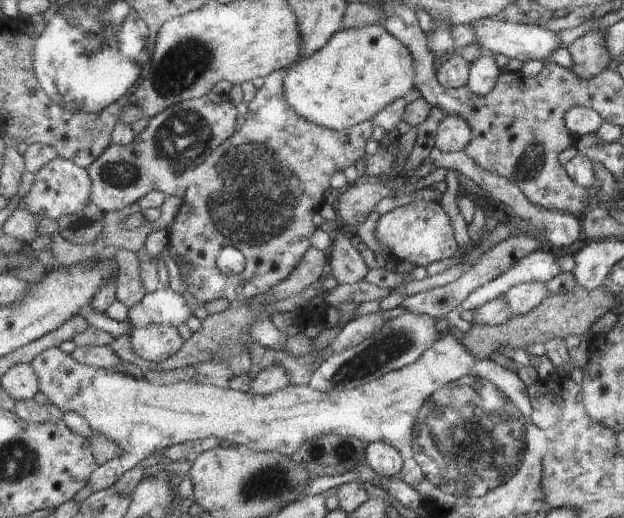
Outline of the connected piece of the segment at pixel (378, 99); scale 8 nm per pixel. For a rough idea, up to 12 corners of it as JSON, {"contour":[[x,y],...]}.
{"contour":[[384,25],[337,32],[283,77],[291,107],[344,130],[417,87]]}

